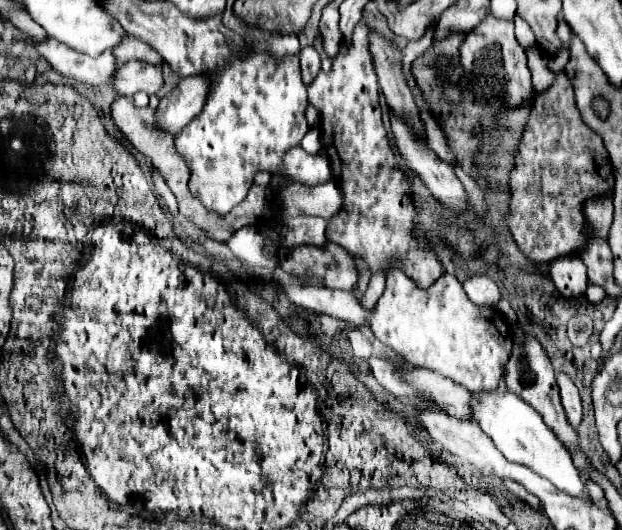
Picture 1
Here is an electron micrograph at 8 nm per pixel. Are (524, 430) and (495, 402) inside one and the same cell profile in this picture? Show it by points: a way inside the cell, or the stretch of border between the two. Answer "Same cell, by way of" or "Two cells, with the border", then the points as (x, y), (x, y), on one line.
Same cell, by way of (505, 419)

